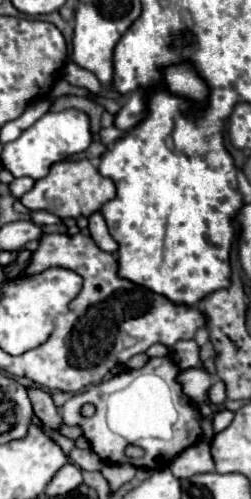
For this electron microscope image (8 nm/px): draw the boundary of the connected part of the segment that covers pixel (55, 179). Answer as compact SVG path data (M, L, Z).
M89 160L79 162L57 162L51 172L37 180L35 186L21 196L21 204L29 210L45 210L59 218L89 218L93 212L99 212L101 206L115 198L115 184L111 178L105 178L99 174L99 170Z

